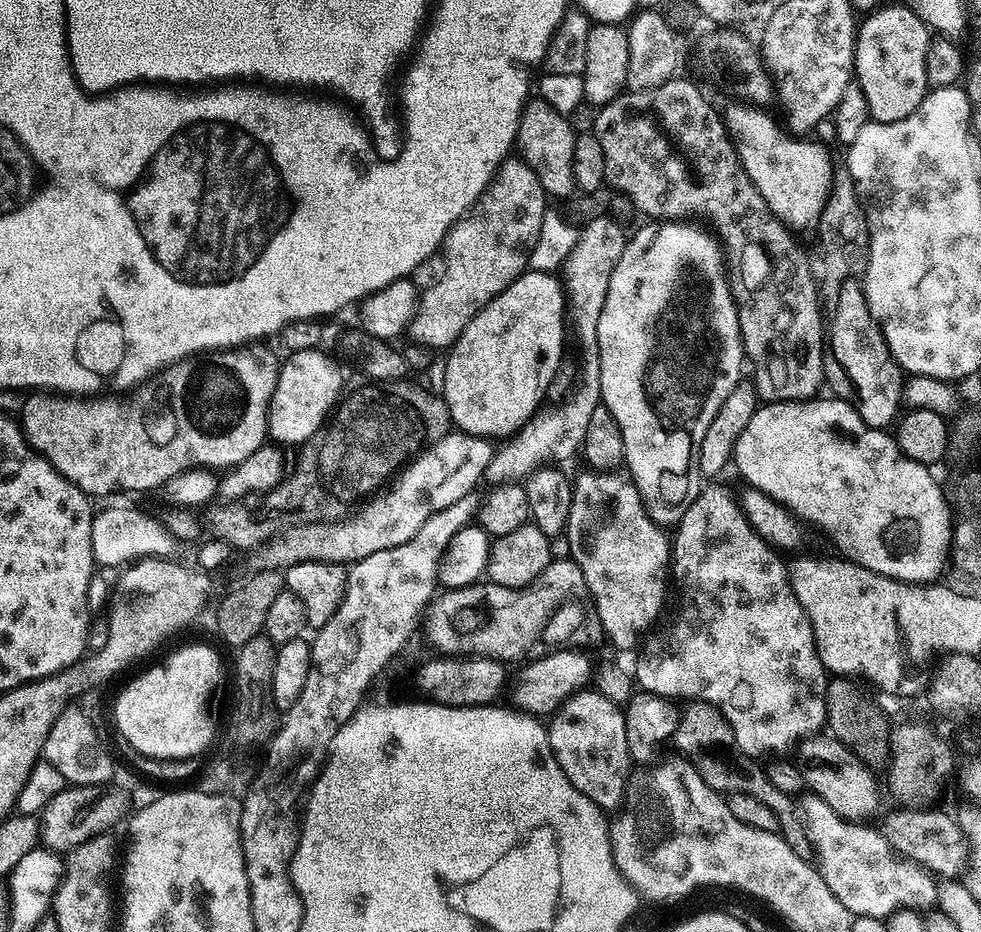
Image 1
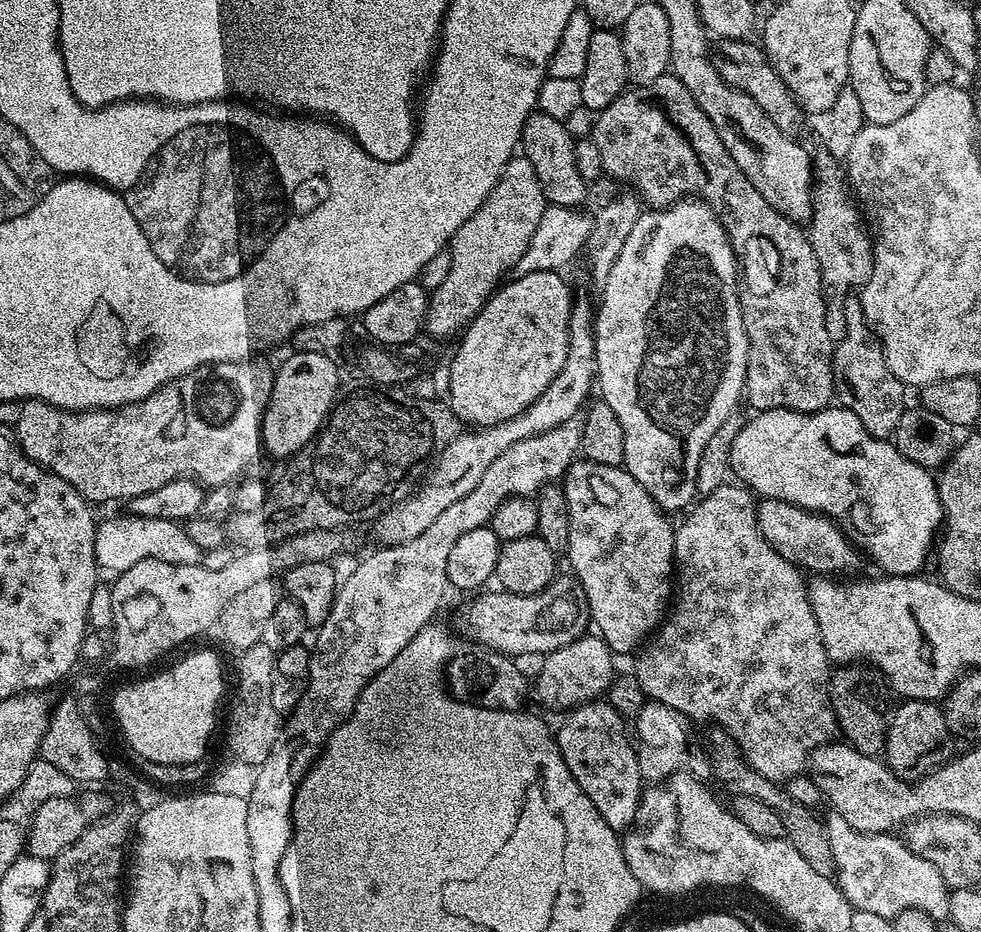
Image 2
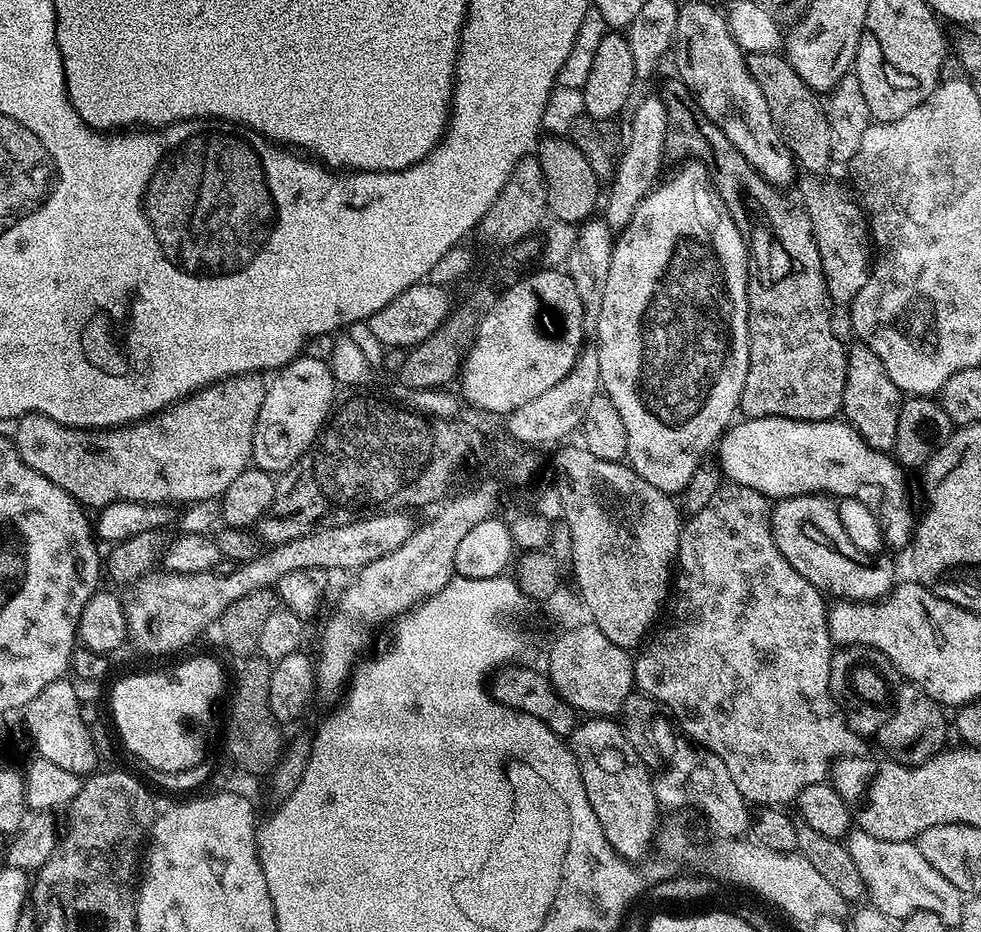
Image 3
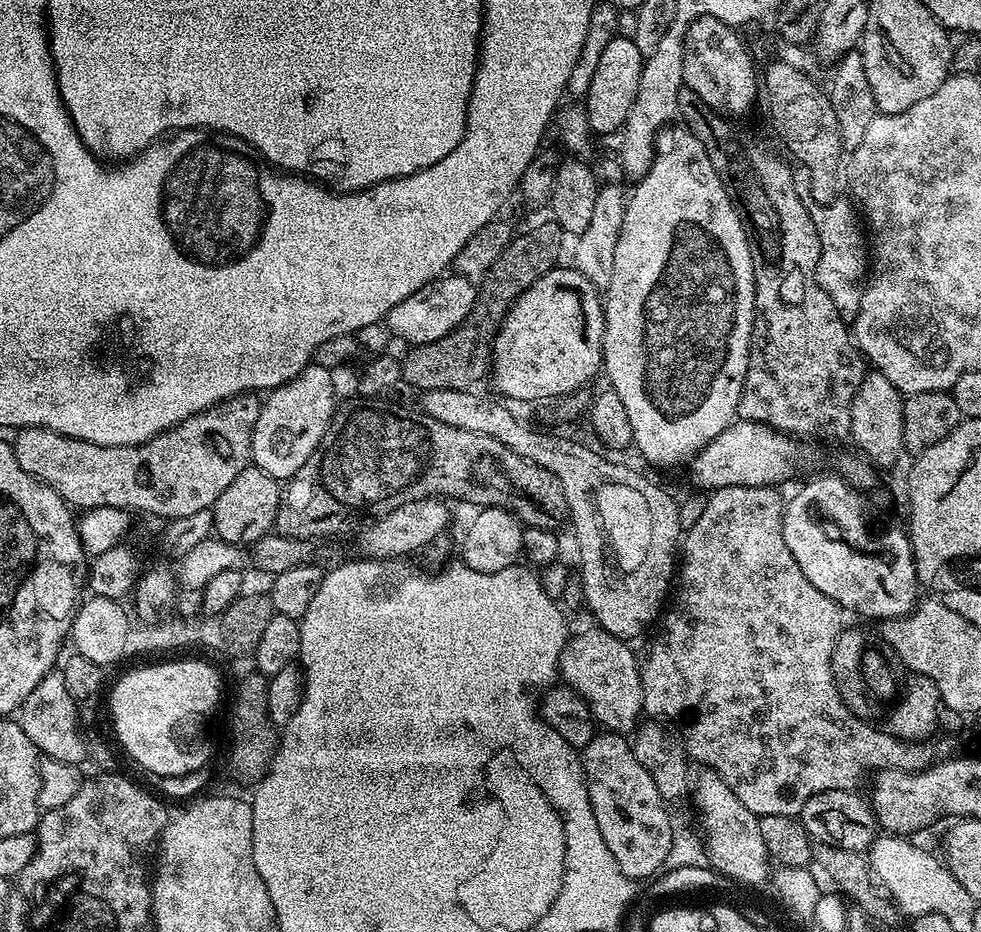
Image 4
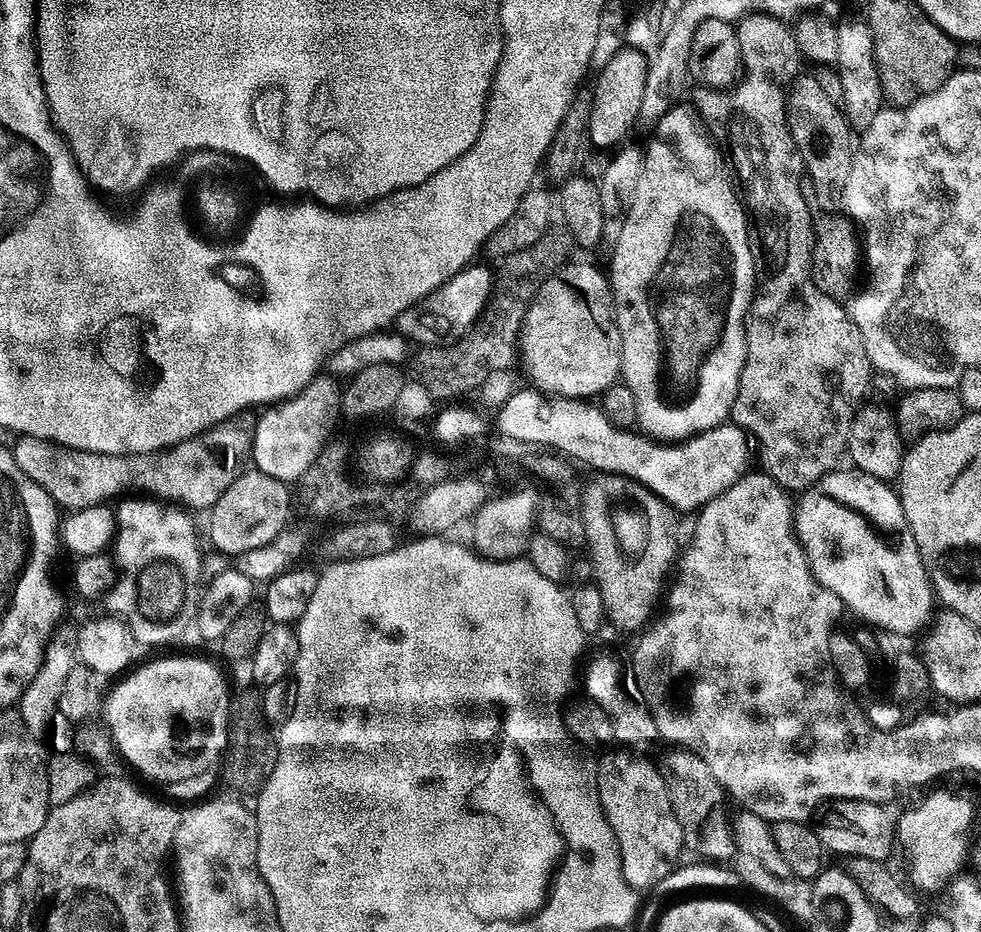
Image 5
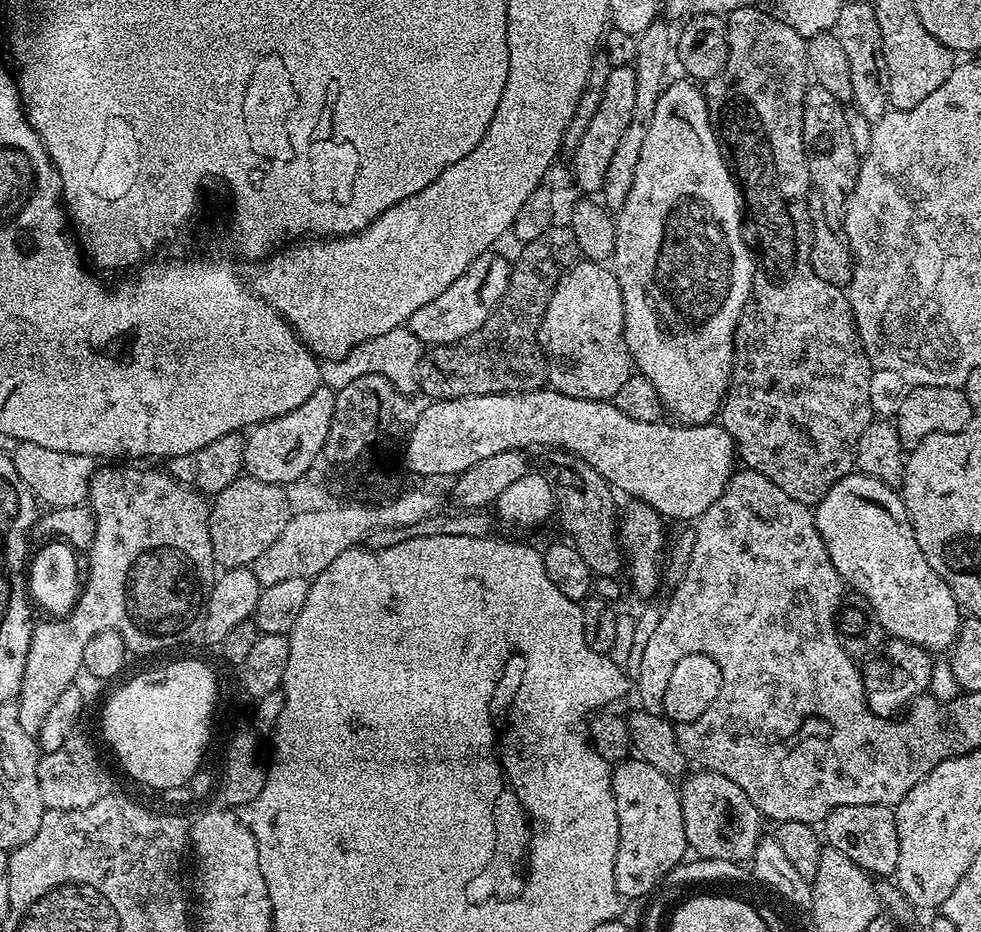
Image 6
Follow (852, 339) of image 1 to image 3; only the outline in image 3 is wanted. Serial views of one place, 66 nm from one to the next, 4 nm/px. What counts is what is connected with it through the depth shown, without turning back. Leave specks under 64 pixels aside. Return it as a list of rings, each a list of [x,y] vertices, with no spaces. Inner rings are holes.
[[[857,343],[855,347],[848,348],[846,390],[842,394],[843,419],[854,425],[866,443],[874,446],[874,450],[891,453],[898,438],[902,393],[894,382],[890,382],[890,374],[886,374],[886,366],[882,366],[882,358],[878,358],[874,350],[862,343]]]

